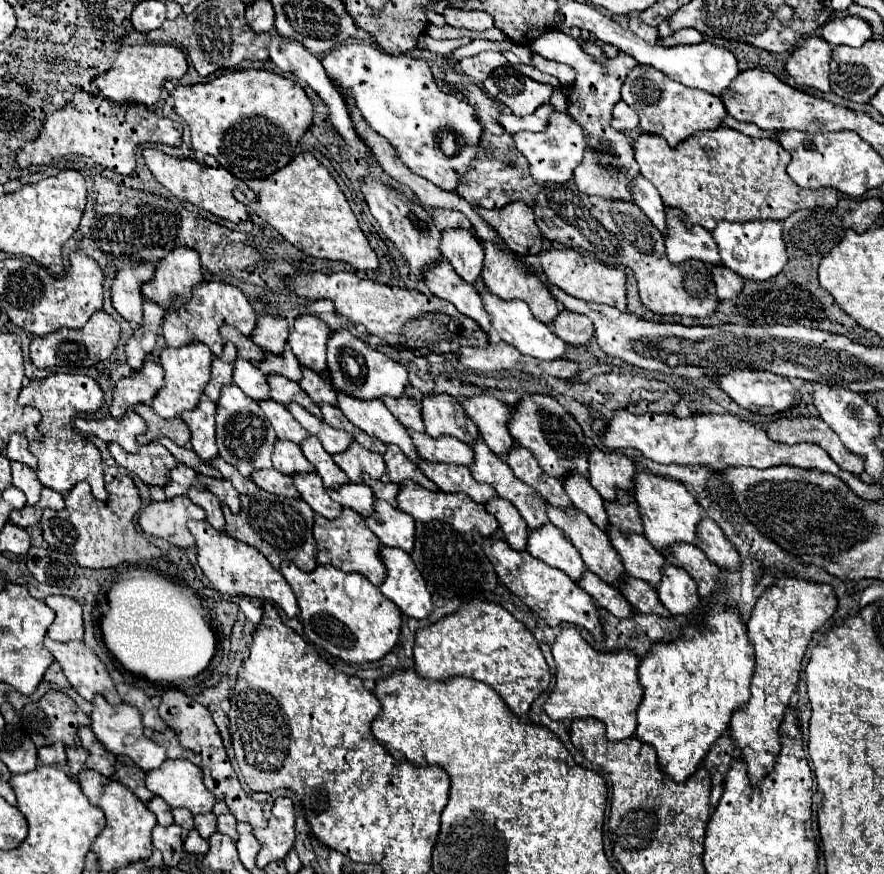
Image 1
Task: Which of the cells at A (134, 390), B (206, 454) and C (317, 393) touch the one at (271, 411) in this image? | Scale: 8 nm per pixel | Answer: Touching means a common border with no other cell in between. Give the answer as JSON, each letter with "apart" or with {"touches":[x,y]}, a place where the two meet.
{"A":"apart","B":"apart","C":"apart"}

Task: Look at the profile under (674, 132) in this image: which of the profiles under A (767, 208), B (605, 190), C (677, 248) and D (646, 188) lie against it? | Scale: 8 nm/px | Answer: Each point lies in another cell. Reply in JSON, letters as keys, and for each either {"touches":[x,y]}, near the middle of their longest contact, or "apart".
{"A":{"touches":[682,140]},"B":{"touches":[624,80]},"C":"apart","D":"apart"}

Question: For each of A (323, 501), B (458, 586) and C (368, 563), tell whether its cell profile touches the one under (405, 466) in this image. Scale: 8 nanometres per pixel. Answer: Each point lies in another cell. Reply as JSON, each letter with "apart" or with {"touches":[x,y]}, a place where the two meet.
{"A":"apart","B":{"touches":[420,485]},"C":"apart"}

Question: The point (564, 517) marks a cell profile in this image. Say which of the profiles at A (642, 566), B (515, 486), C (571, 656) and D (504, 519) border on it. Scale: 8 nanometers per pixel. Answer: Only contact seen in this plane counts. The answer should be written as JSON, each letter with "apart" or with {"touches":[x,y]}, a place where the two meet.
{"A":{"touches":[617,552]},"B":{"touches":[546,513]},"C":"apart","D":"apart"}

